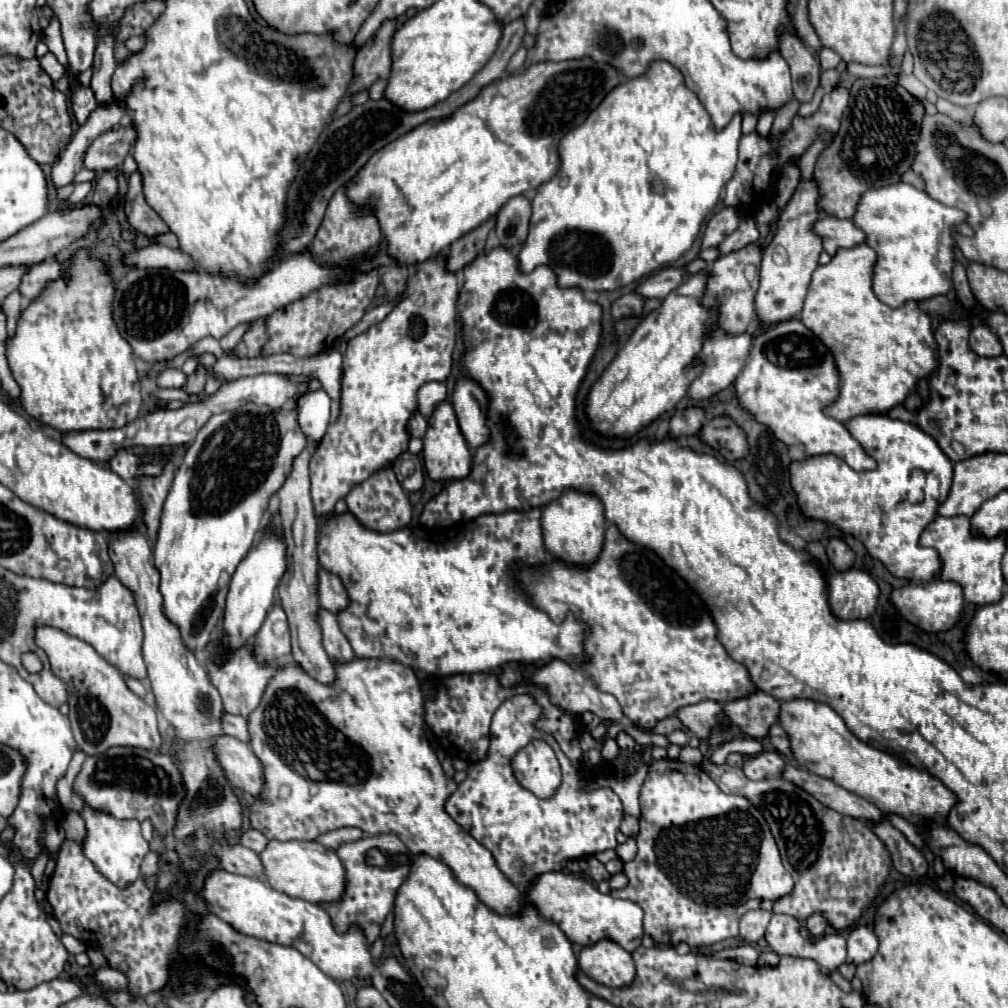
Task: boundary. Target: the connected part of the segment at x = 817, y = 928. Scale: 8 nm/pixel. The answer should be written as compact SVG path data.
M815 913L807 919L807 931L811 933L811 937L823 937L827 931L827 921L819 913Z

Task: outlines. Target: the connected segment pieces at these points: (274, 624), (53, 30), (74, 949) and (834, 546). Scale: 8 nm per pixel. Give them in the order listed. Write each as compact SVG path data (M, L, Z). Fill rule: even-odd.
M277 605L269 611L267 619L263 621L263 625L253 641L257 641L257 645L261 645L261 653L265 653L265 657L273 657L273 661L285 659L291 653L287 617L285 617L285 611L281 609L281 605Z
M53 16L49 26L44 29L43 36L49 51L56 56L57 60L63 66L68 67L68 59L60 31L60 23L56 16Z
M61 935L61 943L63 943L63 947L71 953L71 955L75 955L75 953L81 953L81 951L85 951L87 947L79 941L79 939L73 939L71 935Z
M831 539L827 545L827 557L837 571L847 571L855 563L855 553L841 539Z

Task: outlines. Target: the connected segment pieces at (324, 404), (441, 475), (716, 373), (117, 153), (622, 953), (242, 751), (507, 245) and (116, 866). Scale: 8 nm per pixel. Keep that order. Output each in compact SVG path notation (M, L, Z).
M323 389L307 391L299 397L297 419L303 435L311 443L319 443L329 427L329 405L331 399Z
M451 403L441 405L441 409L437 409L437 413L431 415L429 419L429 429L423 437L423 455L425 455L425 469L427 475L435 481L447 481L447 479L463 479L471 473L471 461L473 461L473 453L469 451L469 445L459 429L455 411L451 407Z
M717 331L713 337L709 337L703 343L703 349L697 353L695 363L703 365L701 375L689 385L687 389L687 397L691 401L703 401L703 399L711 399L713 395L717 395L719 391L727 389L727 385L731 385L737 377L737 373L745 367L745 361L749 357L749 349L751 349L751 335L741 333L741 335L727 335L725 331Z
M131 125L99 135L87 147L83 167L89 171L99 171L99 173L121 167L125 155L131 151L133 139L135 139L135 129Z
M601 939L595 945L583 947L577 961L587 977L607 987L625 987L635 979L631 953L611 939Z
M229 735L217 737L215 745L217 745L217 759L225 769L229 783L253 797L259 797L265 789L265 775L263 775L263 763L257 759L251 747Z
M523 195L509 199L497 213L495 235L499 239L499 247L503 247L507 251L521 249L527 239L529 219L531 219L529 199Z
M89 805L83 807L81 817L85 819L85 825L87 825L87 831L89 831L85 845L83 845L85 857L115 887L119 887L119 889L129 887L139 877L139 865L141 865L145 853L149 851L149 843L143 839L141 831L139 831L139 823L135 819L133 821L115 819L107 811L91 809Z

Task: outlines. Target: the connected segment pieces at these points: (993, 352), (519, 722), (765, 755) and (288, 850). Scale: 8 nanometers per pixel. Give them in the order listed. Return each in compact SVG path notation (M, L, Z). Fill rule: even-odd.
M977 325L971 329L969 347L973 353L977 353L981 357L997 357L1003 353L999 339L985 325Z
M513 695L503 701L493 715L487 759L473 763L467 771L467 779L445 801L445 811L451 819L493 853L499 869L517 885L519 891L525 891L527 883L537 873L557 871L561 861L615 849L615 833L623 819L623 805L609 787L581 793L585 773L577 771L569 763L549 733L535 727L541 719L541 711L541 705L531 695ZM531 739L547 741L561 763L563 783L551 799L539 799L531 791L519 787L509 767L511 757Z
M763 751L755 757L749 757L745 759L743 763L743 773L753 779L753 781L759 781L759 779L765 779L769 775L783 775L785 771L785 757L781 757L781 753L777 751Z
M269 841L267 849L259 857L265 865L267 883L273 885L273 889L281 889L289 897L299 897L309 903L337 903L343 899L343 893L347 889L347 873L333 849L325 849L321 843L315 841Z

